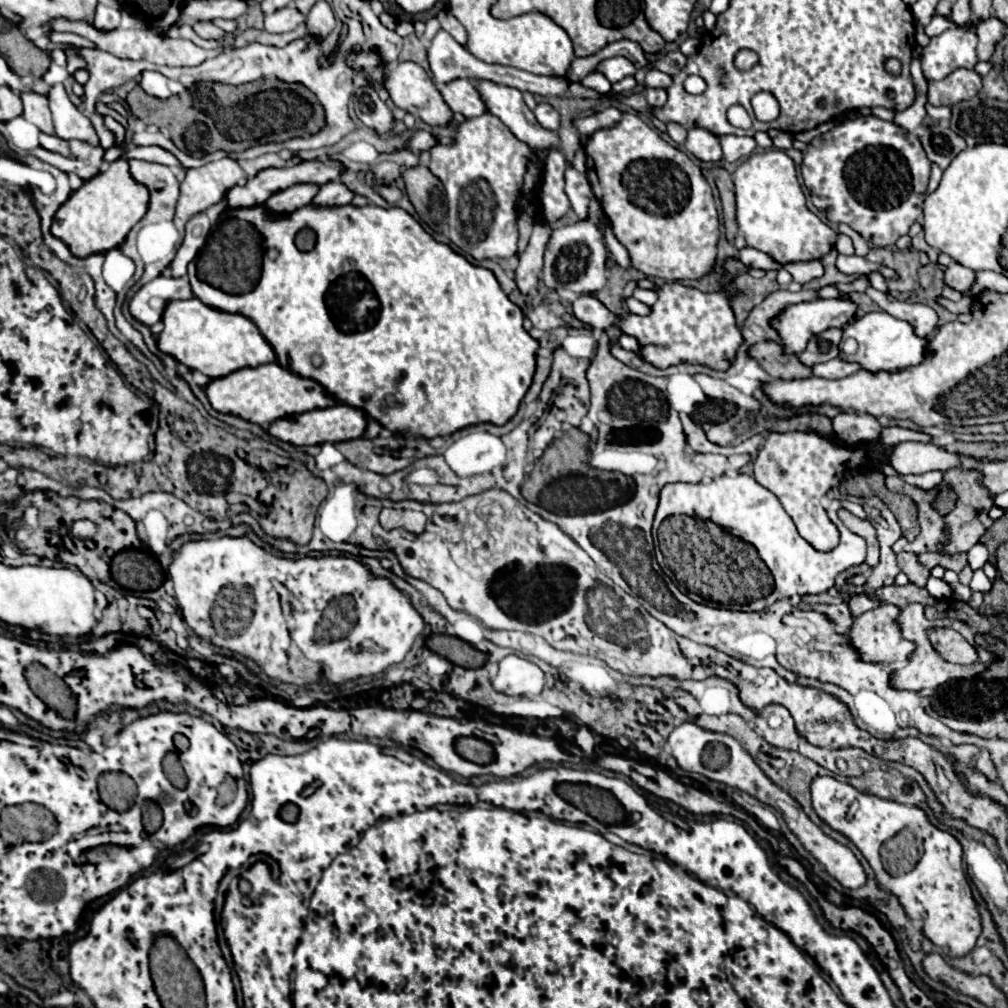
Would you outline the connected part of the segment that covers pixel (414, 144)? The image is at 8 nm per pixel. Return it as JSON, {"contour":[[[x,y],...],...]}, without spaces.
{"contour":[[[418,130],[412,134],[412,138],[408,140],[408,150],[412,150],[414,154],[420,154],[422,150],[428,150],[436,144],[436,140],[432,138],[430,132],[424,132],[424,130]]]}

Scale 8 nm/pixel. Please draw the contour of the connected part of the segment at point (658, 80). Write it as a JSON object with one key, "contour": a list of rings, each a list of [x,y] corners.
{"contour":[[[648,70],[646,74],[646,86],[648,88],[668,88],[672,84],[672,78],[658,70]]]}

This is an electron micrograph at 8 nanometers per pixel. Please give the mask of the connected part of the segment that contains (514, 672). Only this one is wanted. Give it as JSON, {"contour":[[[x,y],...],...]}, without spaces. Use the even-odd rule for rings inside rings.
{"contour":[[[506,656],[500,662],[498,676],[492,680],[492,686],[498,692],[510,696],[526,696],[526,694],[540,694],[544,688],[546,676],[532,660],[522,656]]]}

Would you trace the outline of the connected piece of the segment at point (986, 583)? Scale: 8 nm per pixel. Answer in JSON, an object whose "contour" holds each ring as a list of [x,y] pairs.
{"contour":[[[982,570],[974,572],[974,578],[970,582],[970,590],[972,592],[988,592],[992,588],[992,580],[986,578],[986,574]]]}

